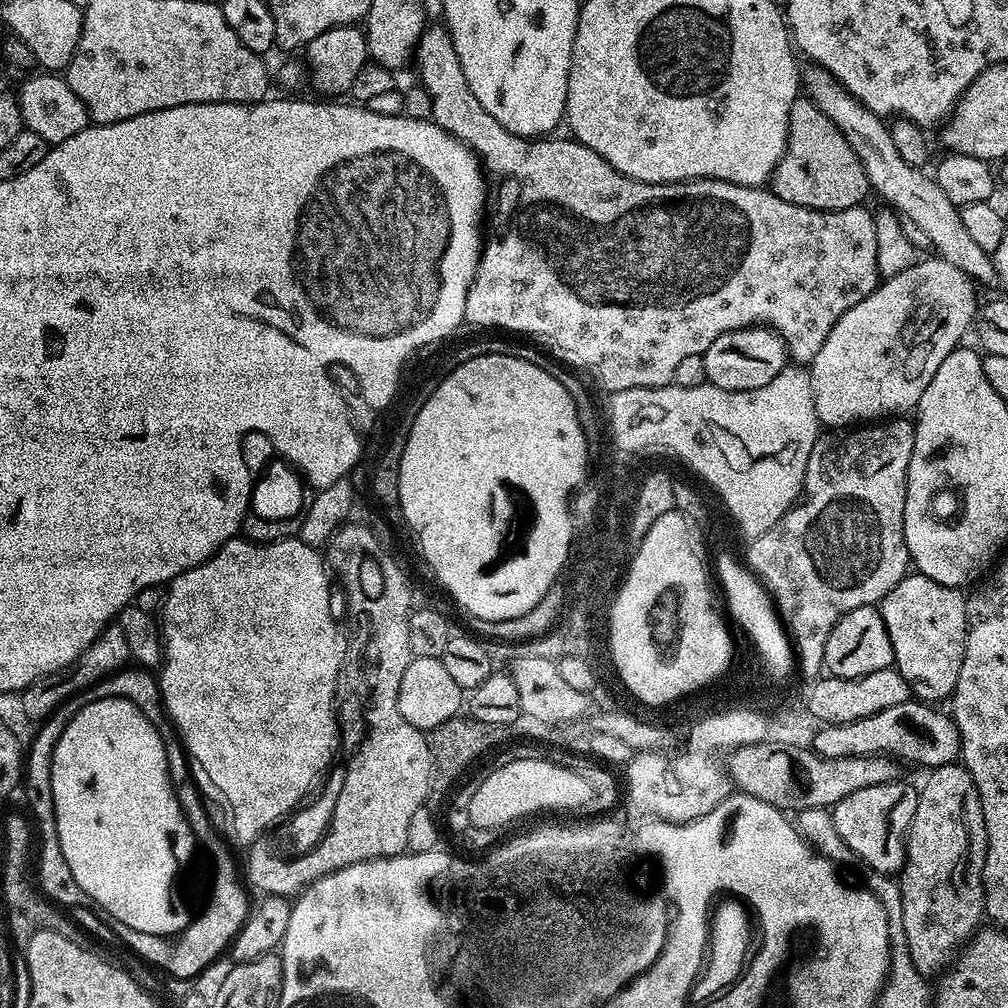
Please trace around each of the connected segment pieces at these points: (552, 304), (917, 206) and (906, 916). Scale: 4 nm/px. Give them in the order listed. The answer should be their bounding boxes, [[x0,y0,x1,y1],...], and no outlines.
[[414,26,882,394],[802,66,997,285],[898,764,988,978]]

